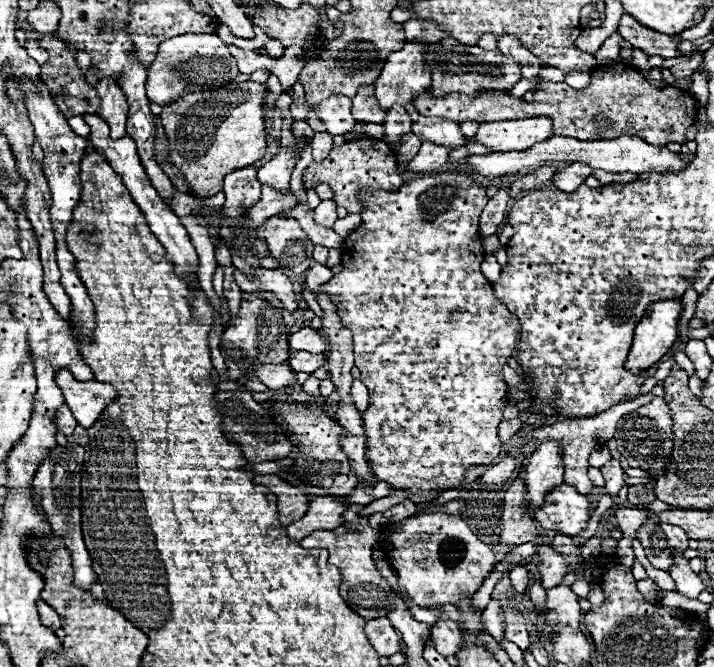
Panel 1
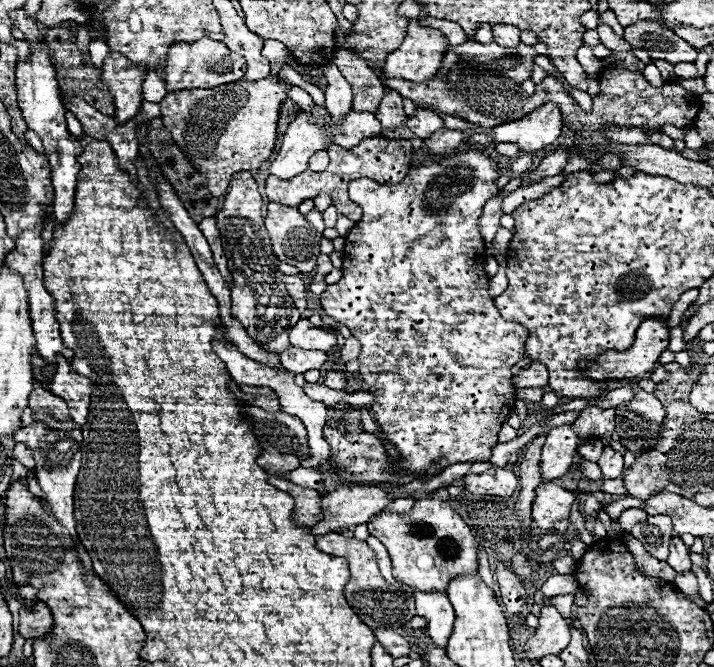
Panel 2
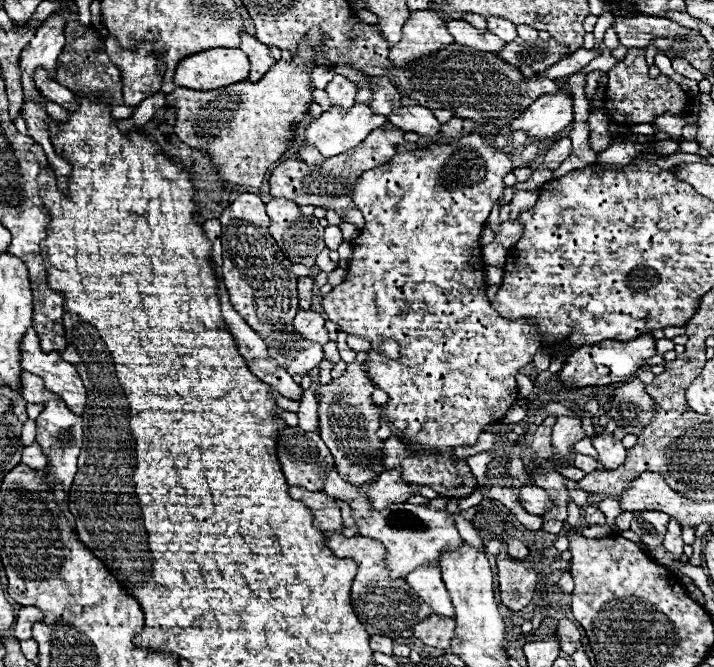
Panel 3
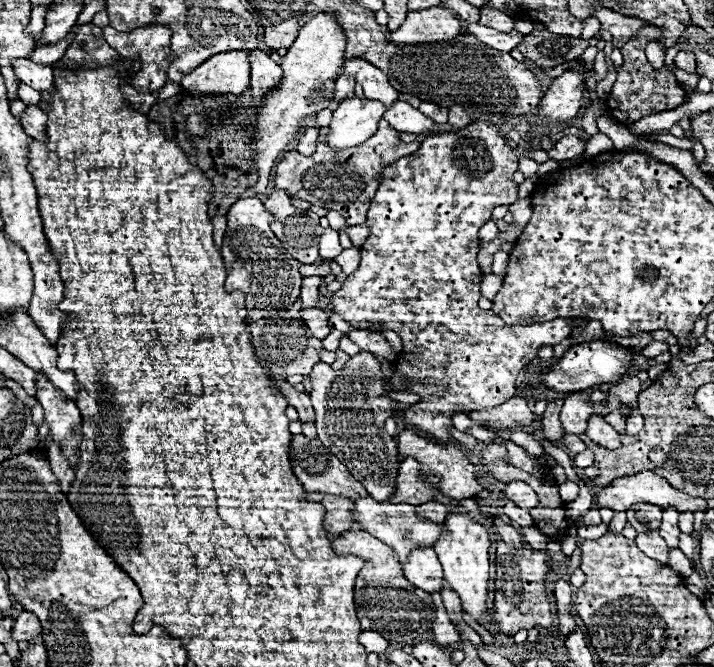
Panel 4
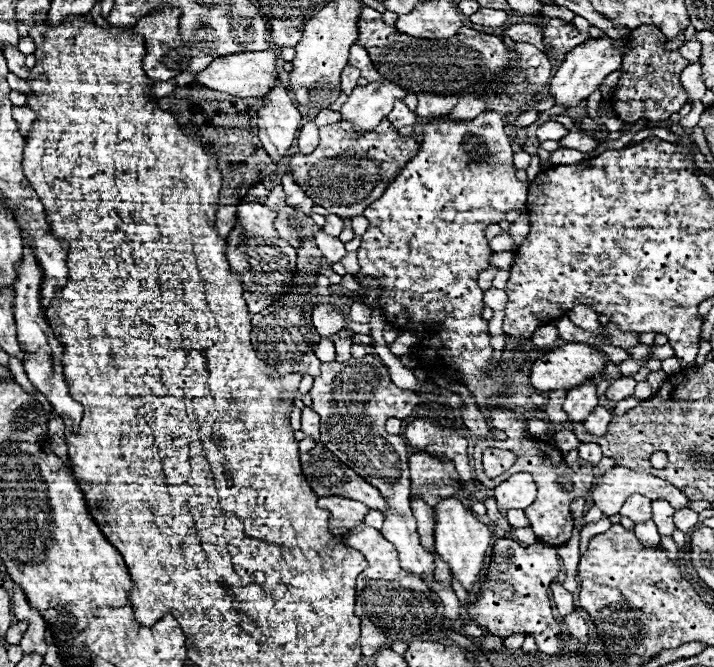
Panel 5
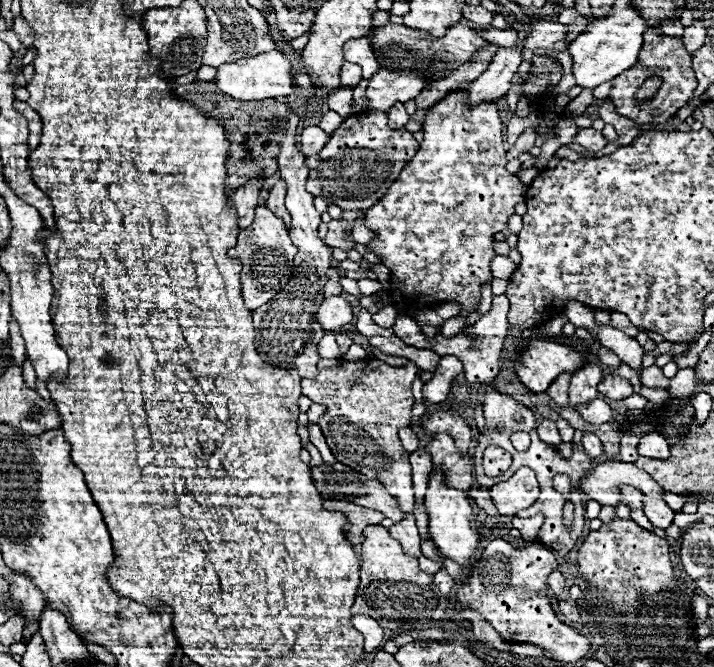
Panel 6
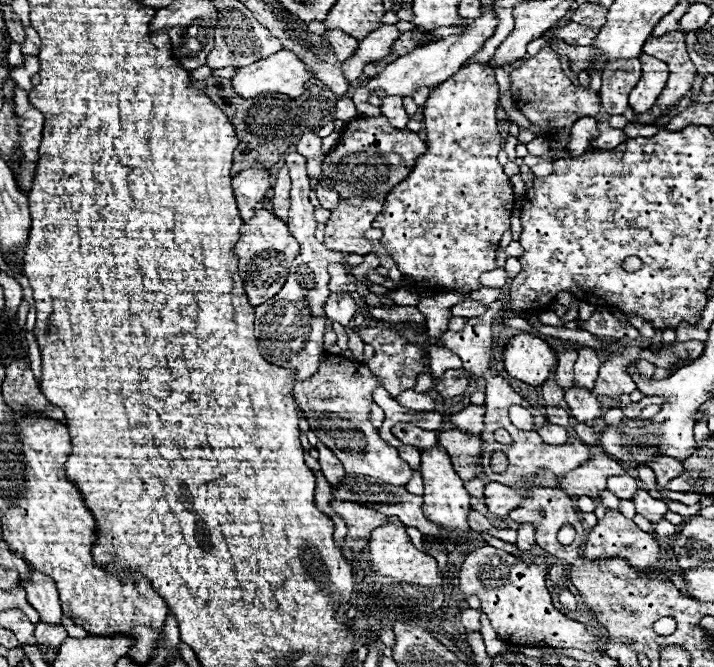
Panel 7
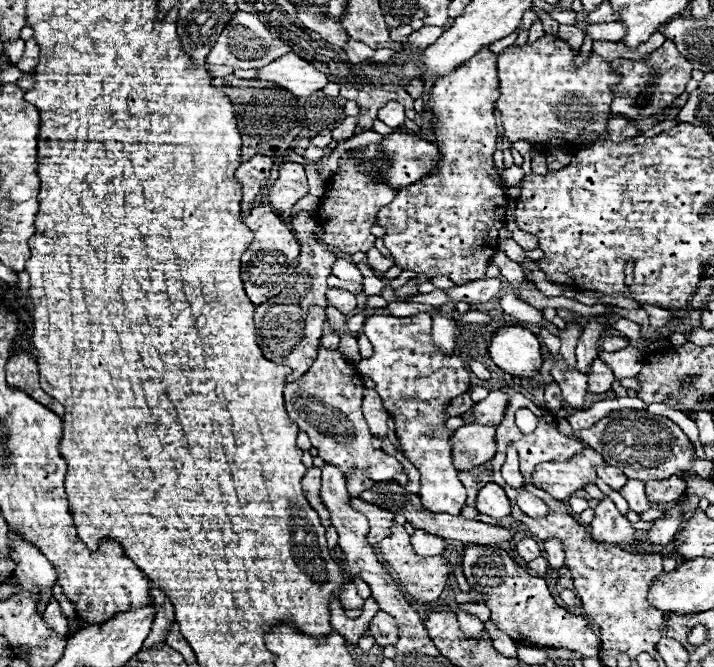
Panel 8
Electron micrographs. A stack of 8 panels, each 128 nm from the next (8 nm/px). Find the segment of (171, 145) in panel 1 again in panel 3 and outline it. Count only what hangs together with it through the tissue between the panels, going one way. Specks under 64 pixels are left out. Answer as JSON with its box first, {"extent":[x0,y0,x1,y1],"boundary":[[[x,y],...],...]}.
{"extent":[166,28,324,188],"boundary":[[[312,28],[304,44],[300,44],[298,56],[294,56],[290,64],[276,62],[258,82],[244,80],[242,84],[230,84],[228,88],[218,90],[174,88],[174,92],[166,94],[166,104],[176,110],[176,136],[184,144],[208,152],[224,186],[238,184],[258,188],[268,168],[288,150],[290,140],[294,138],[292,128],[304,118],[304,112],[308,112],[308,104],[312,102],[312,82],[306,68],[316,66],[312,46],[320,44],[320,40],[324,40],[322,32]]]}

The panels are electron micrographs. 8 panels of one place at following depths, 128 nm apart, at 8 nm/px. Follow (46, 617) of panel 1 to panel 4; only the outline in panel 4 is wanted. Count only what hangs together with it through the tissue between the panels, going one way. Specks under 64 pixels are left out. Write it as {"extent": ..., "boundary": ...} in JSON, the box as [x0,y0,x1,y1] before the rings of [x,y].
{"extent":[12,612,40,642],"boundary":[[[22,612],[16,618],[16,624],[12,628],[12,638],[22,642],[22,640],[32,640],[32,636],[40,634],[40,622],[36,620],[36,616],[32,612]]]}

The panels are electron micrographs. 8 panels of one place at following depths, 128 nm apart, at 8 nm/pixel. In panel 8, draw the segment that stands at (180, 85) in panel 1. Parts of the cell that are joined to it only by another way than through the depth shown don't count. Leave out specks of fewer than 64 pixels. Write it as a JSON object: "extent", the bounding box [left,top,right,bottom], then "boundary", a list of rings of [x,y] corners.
{"extent":[254,52,328,96],"boundary":[[[294,52],[276,58],[272,64],[266,64],[258,70],[254,80],[274,82],[292,92],[294,96],[310,96],[316,90],[322,90],[328,84],[326,74],[318,72],[312,64],[296,56]]]}

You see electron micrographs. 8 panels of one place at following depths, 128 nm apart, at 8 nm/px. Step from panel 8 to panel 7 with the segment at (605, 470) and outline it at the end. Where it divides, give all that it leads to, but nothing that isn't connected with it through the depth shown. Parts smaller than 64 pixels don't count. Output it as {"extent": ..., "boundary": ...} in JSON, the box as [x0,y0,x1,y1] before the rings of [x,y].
{"extent":[608,474,638,500],"boundary":[[[628,474],[608,478],[608,490],[616,494],[620,500],[632,500],[632,496],[636,494],[636,488],[638,488],[638,480]]]}

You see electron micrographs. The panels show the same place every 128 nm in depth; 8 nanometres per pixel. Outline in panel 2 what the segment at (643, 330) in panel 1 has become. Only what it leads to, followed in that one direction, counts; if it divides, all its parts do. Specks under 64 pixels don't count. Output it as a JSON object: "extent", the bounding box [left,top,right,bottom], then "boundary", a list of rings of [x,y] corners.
{"extent":[584,318,670,380],"boundary":[[[648,318],[640,324],[636,330],[636,340],[628,352],[604,352],[600,354],[594,364],[588,364],[584,370],[584,376],[594,378],[594,380],[620,380],[620,378],[648,378],[654,364],[658,362],[660,354],[668,348],[668,338],[670,338],[670,328],[668,328],[668,318]]]}

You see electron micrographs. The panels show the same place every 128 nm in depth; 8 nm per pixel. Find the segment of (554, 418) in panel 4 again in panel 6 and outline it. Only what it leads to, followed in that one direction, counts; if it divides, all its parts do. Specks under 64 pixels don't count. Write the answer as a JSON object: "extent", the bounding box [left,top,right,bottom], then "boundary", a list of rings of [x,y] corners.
{"extent":[546,374,570,408],"boundary":[[[560,374],[560,376],[552,382],[552,386],[546,390],[546,394],[550,396],[550,400],[552,400],[556,406],[560,406],[560,408],[568,406],[568,384],[570,384],[570,374]]]}

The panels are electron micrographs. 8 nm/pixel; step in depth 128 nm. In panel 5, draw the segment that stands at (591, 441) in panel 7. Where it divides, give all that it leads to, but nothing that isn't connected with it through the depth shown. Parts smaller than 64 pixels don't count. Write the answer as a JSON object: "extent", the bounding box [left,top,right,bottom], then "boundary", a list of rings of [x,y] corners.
{"extent":[578,442,602,466],"boundary":[[[582,442],[580,448],[578,448],[578,454],[580,454],[580,462],[592,464],[592,466],[596,466],[600,462],[600,458],[602,458],[600,446],[592,444],[592,442]]]}

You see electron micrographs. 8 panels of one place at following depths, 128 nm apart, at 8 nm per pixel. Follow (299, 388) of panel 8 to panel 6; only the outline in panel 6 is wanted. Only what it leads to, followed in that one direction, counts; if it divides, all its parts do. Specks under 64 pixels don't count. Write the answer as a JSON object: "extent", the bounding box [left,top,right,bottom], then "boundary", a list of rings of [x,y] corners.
{"extent":[302,358,420,558],"boundary":[[[344,358],[320,360],[320,374],[310,380],[302,378],[302,394],[312,402],[324,404],[326,412],[320,418],[322,430],[330,432],[330,450],[338,462],[350,466],[356,472],[366,474],[372,480],[384,484],[384,488],[396,498],[398,508],[406,514],[402,522],[388,528],[388,534],[396,538],[408,556],[420,558],[420,534],[414,522],[414,490],[412,490],[412,468],[408,452],[402,448],[398,438],[400,426],[410,426],[410,410],[414,406],[412,380],[416,378],[418,366],[406,362],[404,366],[390,366],[376,358],[364,358],[348,362]]]}

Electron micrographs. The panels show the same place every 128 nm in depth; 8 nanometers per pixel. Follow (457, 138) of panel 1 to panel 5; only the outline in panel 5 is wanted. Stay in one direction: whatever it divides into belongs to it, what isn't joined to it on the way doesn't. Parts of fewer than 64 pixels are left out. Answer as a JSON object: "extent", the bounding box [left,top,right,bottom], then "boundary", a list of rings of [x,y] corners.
{"extent":[388,100,418,128],"boundary":[[[398,100],[398,102],[394,102],[394,108],[388,114],[388,120],[392,122],[394,128],[404,128],[404,126],[414,126],[418,116],[416,116],[416,112],[408,110],[408,106],[402,100]]]}

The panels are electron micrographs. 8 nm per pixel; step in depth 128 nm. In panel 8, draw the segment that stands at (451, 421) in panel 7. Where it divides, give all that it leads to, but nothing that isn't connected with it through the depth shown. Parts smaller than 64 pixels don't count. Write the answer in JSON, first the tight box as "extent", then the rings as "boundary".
{"extent":[466,390,508,424],"boundary":[[[492,390],[488,394],[488,398],[476,402],[472,408],[470,408],[470,414],[466,416],[468,422],[474,422],[474,424],[500,424],[502,416],[504,416],[504,408],[508,404],[508,398],[504,392],[500,390]]]}

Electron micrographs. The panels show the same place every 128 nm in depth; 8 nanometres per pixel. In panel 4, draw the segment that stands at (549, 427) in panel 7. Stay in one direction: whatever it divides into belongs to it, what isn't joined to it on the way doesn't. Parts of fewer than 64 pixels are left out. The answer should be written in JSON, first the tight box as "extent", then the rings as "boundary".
{"extent":[466,396,534,426],"boundary":[[[514,396],[508,400],[508,404],[492,410],[482,410],[482,412],[466,412],[472,420],[476,422],[494,422],[500,426],[512,426],[512,424],[522,424],[528,426],[534,422],[534,412],[528,406],[528,400]]]}

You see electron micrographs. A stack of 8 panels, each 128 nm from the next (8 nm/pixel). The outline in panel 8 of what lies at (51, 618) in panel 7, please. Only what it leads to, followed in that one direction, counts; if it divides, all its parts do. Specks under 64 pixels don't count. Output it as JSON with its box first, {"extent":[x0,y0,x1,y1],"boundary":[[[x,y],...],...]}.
{"extent":[8,532,56,594],"boundary":[[[8,532],[12,560],[16,562],[14,576],[20,580],[20,586],[28,592],[36,590],[38,594],[52,590],[56,582],[56,570],[46,560],[46,556],[32,544],[26,544],[16,532]]]}

